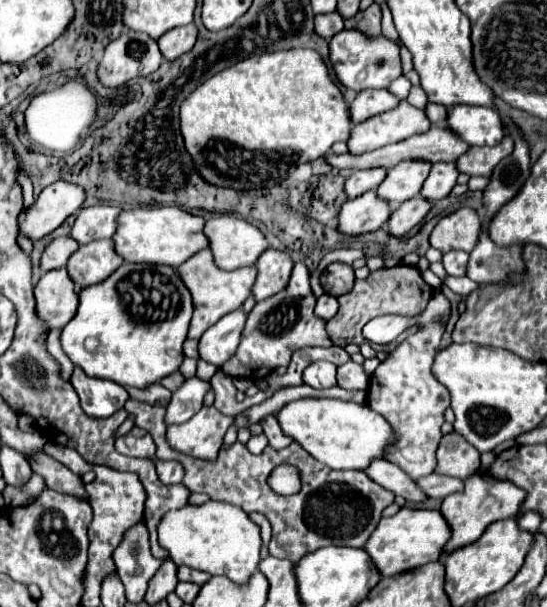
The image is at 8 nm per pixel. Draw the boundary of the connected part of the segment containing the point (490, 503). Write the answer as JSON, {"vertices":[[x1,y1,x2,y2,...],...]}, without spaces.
{"vertices":[[483,452,481,454,481,472,475,472,473,476,469,476,465,480,465,490,461,494,455,492,455,494,451,494,443,500,441,514,451,528,451,538,443,546,443,554,449,554,451,550,457,550,461,546,467,546,467,544,475,542,491,522,495,522,499,518,509,518,509,516,513,518,519,512,519,506,525,500,525,492,521,488,513,486,511,482,491,480,491,478,481,476,489,468,493,458,495,458,493,452]]}

